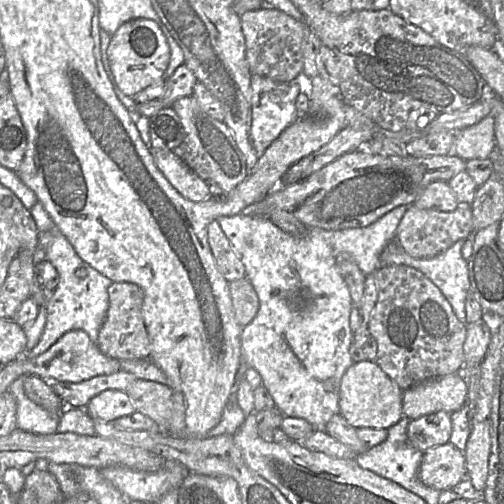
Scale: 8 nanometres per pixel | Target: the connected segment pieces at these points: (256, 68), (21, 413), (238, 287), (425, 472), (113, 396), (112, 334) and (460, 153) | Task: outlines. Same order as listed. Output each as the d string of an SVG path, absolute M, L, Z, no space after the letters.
M264 6L257 10L244 12L240 16L240 23L241 23L241 28L242 28L242 32L243 32L244 39L245 39L245 45L246 45L246 60L247 60L251 74L267 77L267 78L270 78L270 79L273 79L273 80L279 81L279 82L289 82L302 72L302 70L303 70L303 52L304 52L304 47L305 47L305 43L306 43L306 39L307 39L307 30L308 30L308 26L304 22L303 18L295 19L295 18L291 17L290 15L288 15L276 8L273 8L270 6Z
M25 376L16 378L8 389L17 403L18 428L36 434L56 433L61 415L52 414L33 402L25 394L24 378Z
M248 278L229 283L235 316L241 327L247 326L257 315L260 302L258 295Z
M450 442L423 453L418 477L426 486L440 492L451 490L466 475L464 454Z
M108 389L93 397L85 407L93 421L112 422L136 411L125 391Z
M113 281L108 289L109 308L97 340L100 351L113 359L149 359L151 345L142 312L144 293L134 283Z
M486 116L478 123L455 132L452 154L464 159L487 159L496 152L494 117Z

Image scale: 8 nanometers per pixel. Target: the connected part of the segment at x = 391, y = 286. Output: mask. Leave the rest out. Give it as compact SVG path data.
M390 265L374 271L377 302L368 322L368 330L377 342L375 362L402 391L433 378L457 373L465 363L463 345L467 326L458 320L452 306L439 288L419 270L406 265Z

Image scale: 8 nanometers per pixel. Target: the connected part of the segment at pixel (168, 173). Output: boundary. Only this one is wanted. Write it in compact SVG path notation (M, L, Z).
M152 151L154 162L171 186L184 198L200 202L210 196L207 184L173 151Z

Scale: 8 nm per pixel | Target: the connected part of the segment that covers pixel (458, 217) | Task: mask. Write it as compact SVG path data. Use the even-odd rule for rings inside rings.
M460 205L452 212L432 209L419 209L408 206L396 230L396 242L413 258L432 258L454 245L461 239L473 234L473 217L471 206Z

